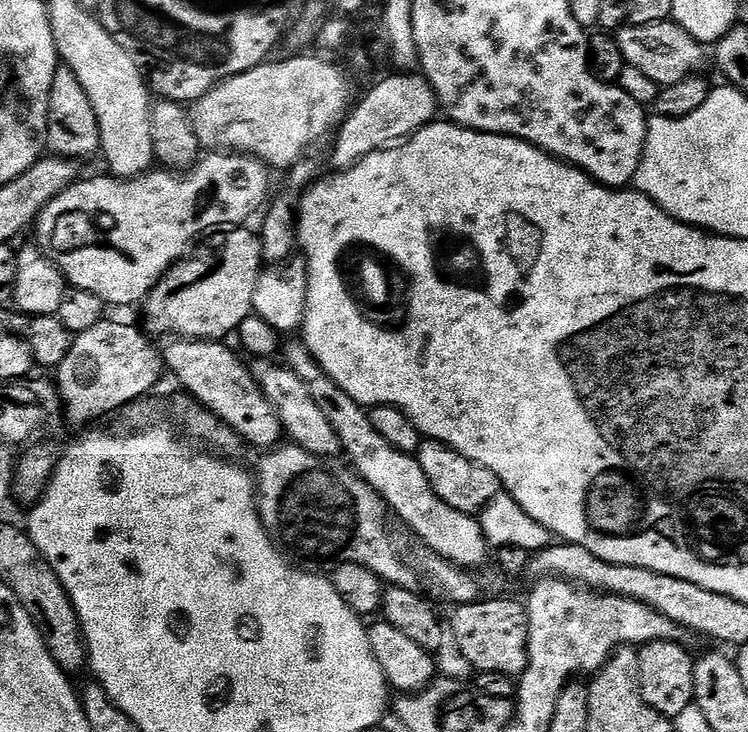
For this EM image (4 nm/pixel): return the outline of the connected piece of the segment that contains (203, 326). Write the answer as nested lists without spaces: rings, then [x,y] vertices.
[[[232,226],[224,234],[212,248],[212,260],[208,256],[194,257],[195,255],[185,258],[169,268],[167,274],[152,287],[152,293],[143,301],[142,309],[144,308],[144,320],[148,323],[147,331],[153,337],[223,341],[228,338],[224,336],[230,335],[236,327],[237,331],[253,315],[252,303],[258,278],[266,264],[262,242],[259,235],[253,229],[251,232],[248,226]]]

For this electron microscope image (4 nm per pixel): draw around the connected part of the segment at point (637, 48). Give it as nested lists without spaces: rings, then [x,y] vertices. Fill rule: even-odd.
[[[672,20],[658,22],[654,26],[625,26],[615,33],[618,46],[624,55],[624,63],[634,70],[642,70],[646,78],[658,85],[682,82],[682,78],[699,73],[704,64],[705,45],[700,44],[682,26]]]

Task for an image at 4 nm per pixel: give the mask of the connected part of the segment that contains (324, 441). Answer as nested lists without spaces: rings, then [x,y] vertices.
[[[256,358],[251,361],[250,367],[252,377],[259,382],[264,396],[274,406],[287,439],[292,439],[289,441],[295,447],[306,450],[315,456],[339,457],[342,449],[338,434],[334,430],[334,426],[330,426],[326,414],[322,414],[318,402],[314,402],[314,398],[310,398],[310,390],[306,390],[302,378],[298,378],[298,374],[294,374],[292,369],[283,363],[277,362],[275,364],[274,361],[275,359],[272,358]]]

